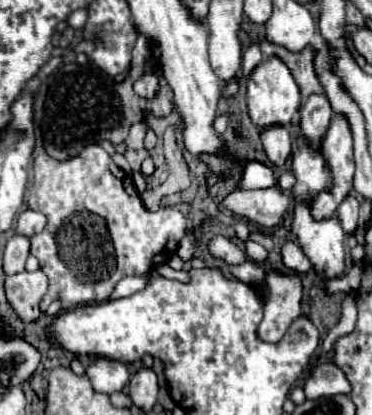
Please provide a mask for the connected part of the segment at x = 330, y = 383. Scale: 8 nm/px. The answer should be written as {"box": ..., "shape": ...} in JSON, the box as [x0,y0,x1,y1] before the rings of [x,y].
{"box":[303,363,351,399],"shape":[[[321,363],[307,377],[303,391],[307,399],[321,399],[327,395],[347,395],[351,385],[335,363]]]}

